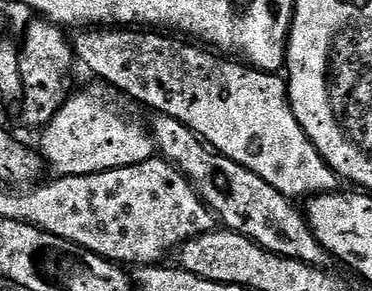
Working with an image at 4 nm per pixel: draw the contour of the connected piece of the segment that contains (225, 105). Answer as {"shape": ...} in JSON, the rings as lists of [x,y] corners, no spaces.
{"shape":[[[90,27],[79,33],[82,34],[78,38],[75,36],[72,44],[81,68],[83,65],[88,72],[95,73],[112,88],[119,89],[132,100],[154,109],[155,114],[163,113],[172,119],[180,119],[180,123],[184,123],[196,136],[201,137],[213,152],[220,153],[223,157],[240,163],[240,167],[260,175],[264,183],[272,183],[272,187],[276,187],[276,191],[280,191],[285,197],[309,199],[320,193],[333,193],[339,188],[338,174],[332,171],[320,151],[316,151],[312,139],[308,139],[292,111],[285,76],[265,73],[263,69],[239,63],[229,56],[219,55],[194,43],[185,45],[182,42],[185,40],[175,39],[158,31],[135,31],[130,27]]]}

